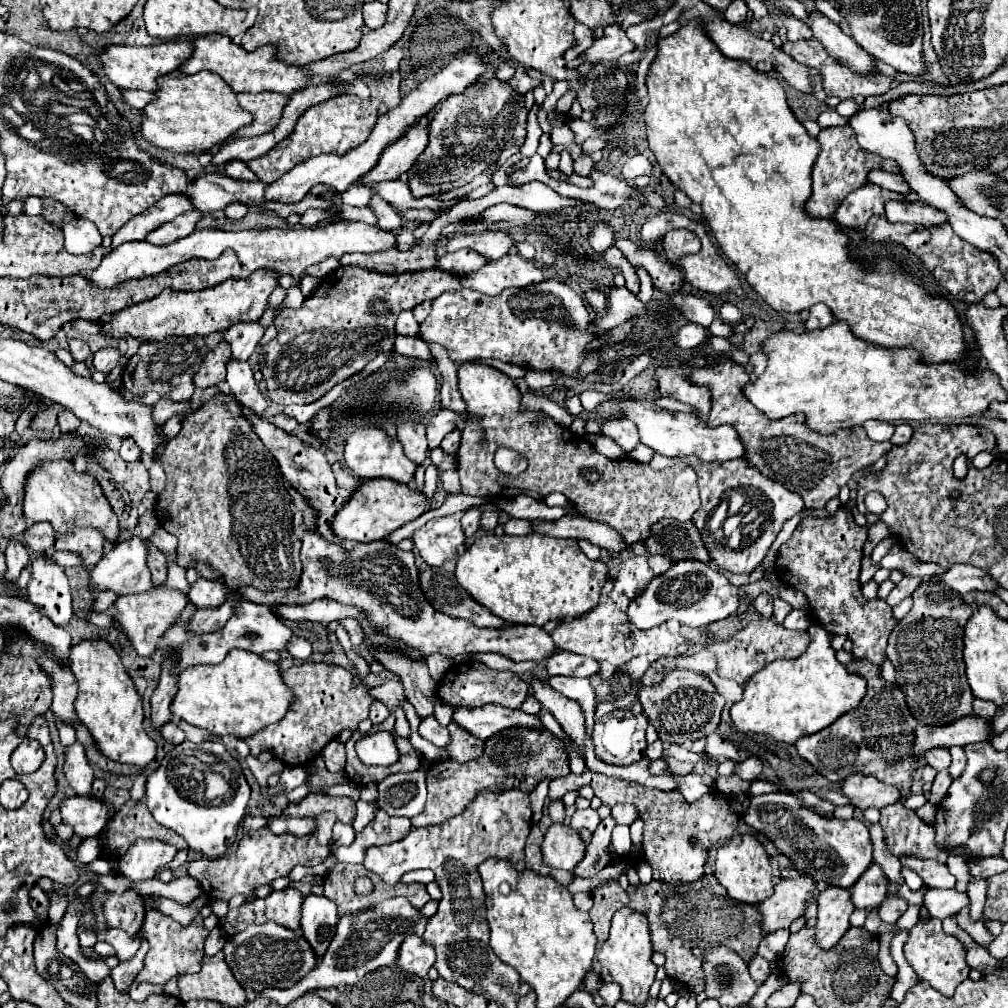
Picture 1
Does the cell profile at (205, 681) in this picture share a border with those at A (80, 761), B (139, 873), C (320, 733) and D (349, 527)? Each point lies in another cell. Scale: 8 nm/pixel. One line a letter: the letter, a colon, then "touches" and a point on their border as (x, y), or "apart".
A: apart
B: apart
C: touches (285, 712)
D: apart

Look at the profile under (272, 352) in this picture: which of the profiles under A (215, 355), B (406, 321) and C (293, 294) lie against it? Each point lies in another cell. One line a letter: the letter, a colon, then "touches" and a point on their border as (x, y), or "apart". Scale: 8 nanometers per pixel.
A: apart
B: touches (397, 318)
C: touches (295, 307)

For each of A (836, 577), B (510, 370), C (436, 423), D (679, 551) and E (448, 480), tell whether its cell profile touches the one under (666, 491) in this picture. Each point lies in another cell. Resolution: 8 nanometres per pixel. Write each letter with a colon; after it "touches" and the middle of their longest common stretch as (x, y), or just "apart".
A: apart
B: touches (495, 368)
C: touches (470, 416)
D: touches (665, 518)
E: touches (458, 480)

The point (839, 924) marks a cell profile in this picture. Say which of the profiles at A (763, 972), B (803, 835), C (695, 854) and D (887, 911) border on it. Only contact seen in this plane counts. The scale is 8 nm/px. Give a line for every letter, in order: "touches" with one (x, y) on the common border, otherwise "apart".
A: apart
B: touches (835, 885)
C: apart
D: apart

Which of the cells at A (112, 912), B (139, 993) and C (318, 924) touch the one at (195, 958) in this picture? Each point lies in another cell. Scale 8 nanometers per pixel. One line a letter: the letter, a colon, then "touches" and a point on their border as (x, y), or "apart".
A: touches (143, 920)
B: touches (149, 983)
C: apart

